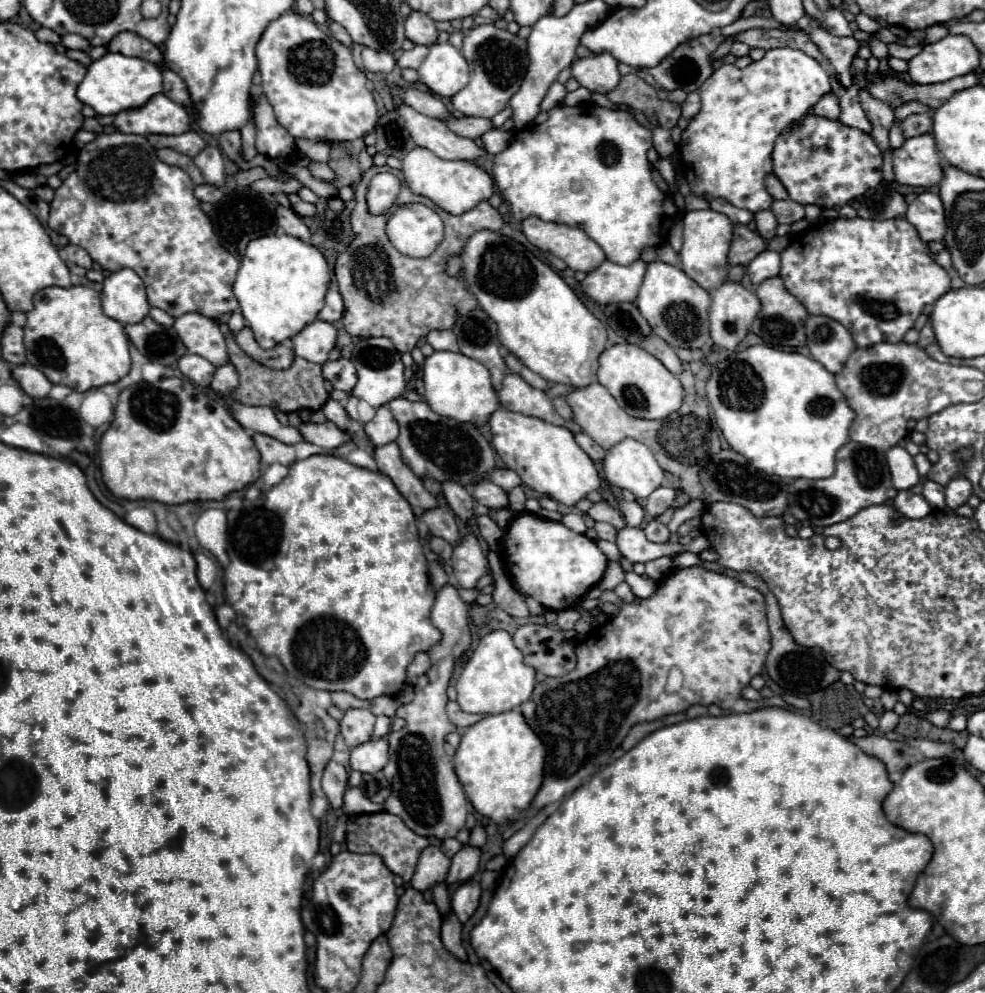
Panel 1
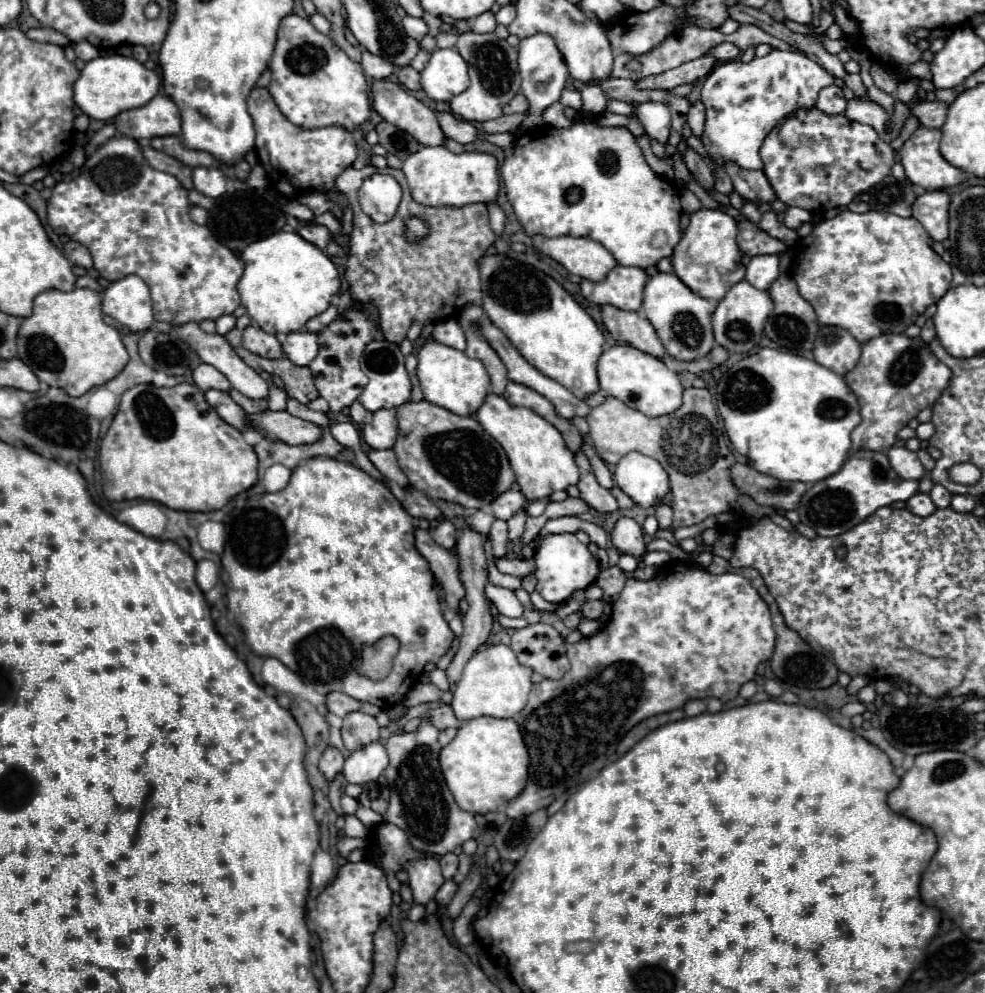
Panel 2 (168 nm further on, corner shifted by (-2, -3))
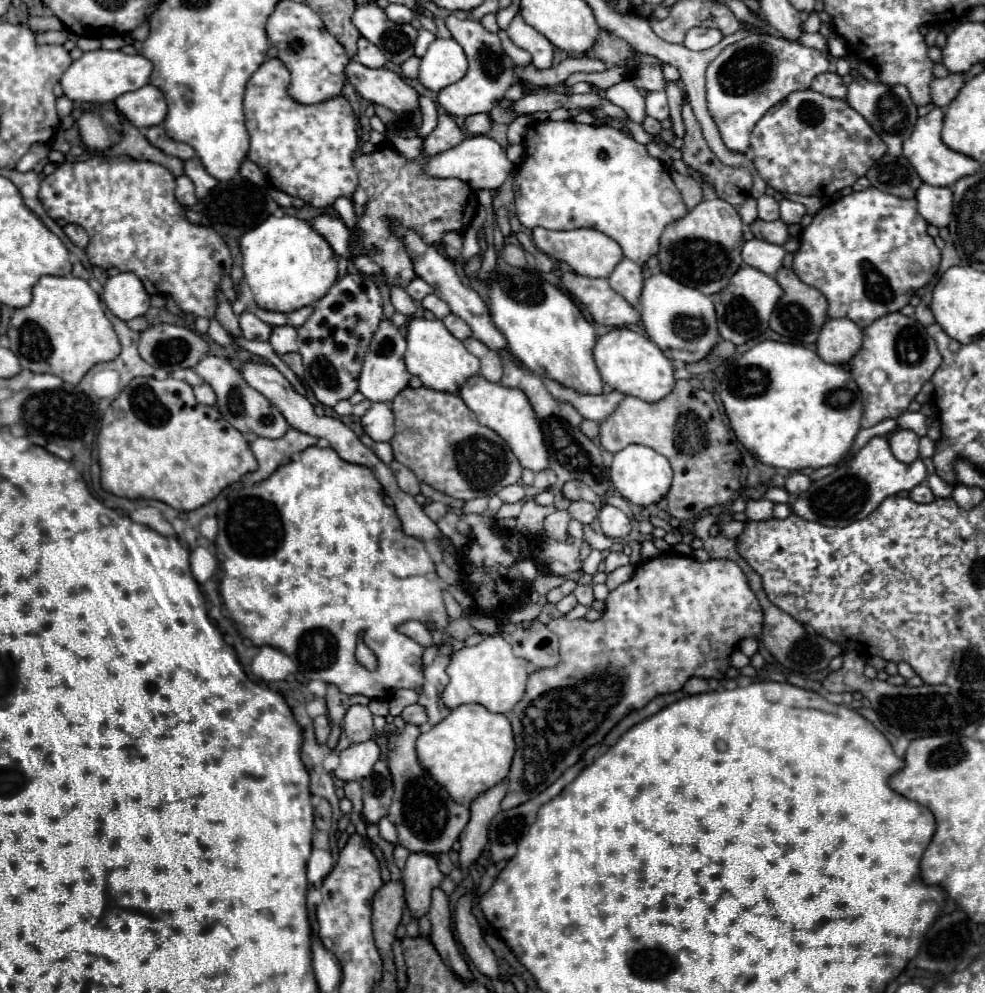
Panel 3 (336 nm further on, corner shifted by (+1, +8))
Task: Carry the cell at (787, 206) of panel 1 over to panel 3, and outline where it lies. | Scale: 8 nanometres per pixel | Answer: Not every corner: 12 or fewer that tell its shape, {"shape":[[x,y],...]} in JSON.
{"shape":[[780,201],[780,217],[784,223],[800,223],[806,213],[804,205]]}

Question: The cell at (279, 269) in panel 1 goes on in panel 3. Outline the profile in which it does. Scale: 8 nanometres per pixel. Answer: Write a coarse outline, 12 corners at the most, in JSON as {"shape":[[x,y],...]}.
{"shape":[[270,215],[240,239],[260,309],[292,313],[336,281],[310,223]]}

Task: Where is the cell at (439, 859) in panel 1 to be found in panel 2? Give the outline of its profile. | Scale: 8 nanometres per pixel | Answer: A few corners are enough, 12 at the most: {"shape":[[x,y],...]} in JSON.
{"shape":[[437,858],[407,860],[415,904],[425,906],[445,882]]}

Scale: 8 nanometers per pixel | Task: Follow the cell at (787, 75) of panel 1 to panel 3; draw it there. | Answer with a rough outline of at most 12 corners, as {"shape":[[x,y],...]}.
{"shape":[[766,33],[706,69],[730,151],[790,93],[826,73],[822,51]]}

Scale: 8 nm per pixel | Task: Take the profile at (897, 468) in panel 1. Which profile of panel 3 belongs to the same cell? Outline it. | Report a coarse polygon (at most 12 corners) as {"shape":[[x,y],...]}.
{"shape":[[896,429],[890,449],[902,463],[916,461],[920,437]]}

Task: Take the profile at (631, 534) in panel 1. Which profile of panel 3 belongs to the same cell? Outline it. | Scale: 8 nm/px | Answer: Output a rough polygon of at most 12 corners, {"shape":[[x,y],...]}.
{"shape":[[604,505],[600,519],[604,535],[624,539],[632,519],[612,505]]}

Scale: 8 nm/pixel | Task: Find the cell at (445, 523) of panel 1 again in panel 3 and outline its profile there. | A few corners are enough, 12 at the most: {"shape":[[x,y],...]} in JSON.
{"shape":[[398,461],[390,463],[398,487],[412,497],[420,495],[420,483]]}

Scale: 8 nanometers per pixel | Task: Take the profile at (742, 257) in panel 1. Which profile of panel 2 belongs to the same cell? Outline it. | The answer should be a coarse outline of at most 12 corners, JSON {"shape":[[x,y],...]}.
{"shape":[[739,222],[737,244],[749,256],[787,248],[757,224]]}

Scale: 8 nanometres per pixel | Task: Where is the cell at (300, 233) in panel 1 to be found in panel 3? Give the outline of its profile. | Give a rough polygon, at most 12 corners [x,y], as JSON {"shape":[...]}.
{"shape":[[318,215],[312,227],[336,255],[350,257],[350,229],[342,219]]}

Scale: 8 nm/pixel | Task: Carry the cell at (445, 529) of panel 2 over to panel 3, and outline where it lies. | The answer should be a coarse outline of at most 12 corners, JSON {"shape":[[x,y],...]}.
{"shape":[[430,503],[424,507],[432,521],[438,521],[448,513],[442,503]]}

